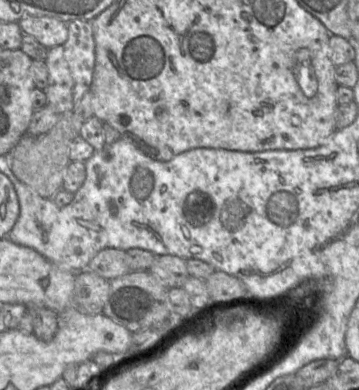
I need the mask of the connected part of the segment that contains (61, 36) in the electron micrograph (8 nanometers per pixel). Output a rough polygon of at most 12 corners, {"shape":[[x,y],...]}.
{"shape":[[25,17],[19,25],[48,49],[68,39],[67,24]]}

